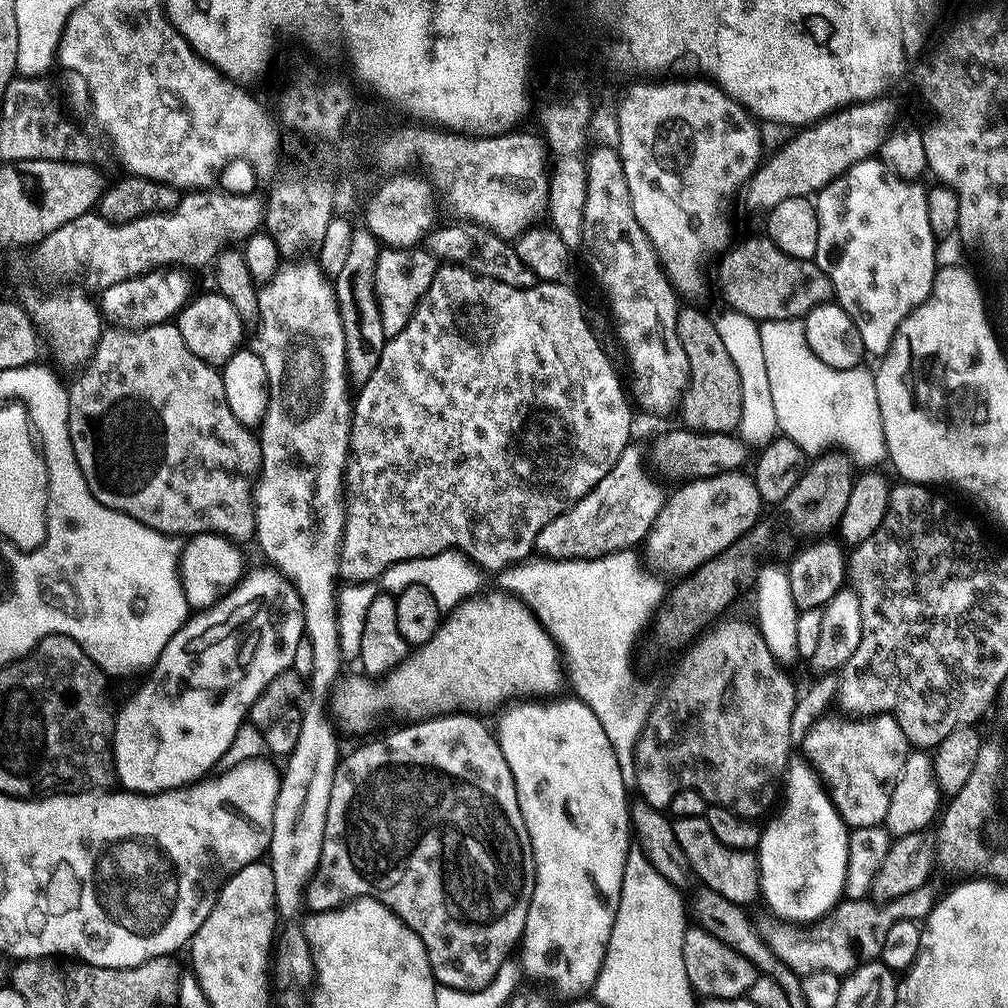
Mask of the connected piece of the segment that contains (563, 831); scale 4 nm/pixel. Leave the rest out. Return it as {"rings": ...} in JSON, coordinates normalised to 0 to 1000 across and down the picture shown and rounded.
{"rings":[[[548,692],[543,696],[512,696],[501,701],[500,707],[496,710],[496,715],[490,718],[490,729],[502,756],[506,760],[506,768],[510,768],[510,780],[514,788],[514,800],[518,804],[518,812],[522,815],[522,823],[526,827],[528,836],[528,850],[532,856],[532,874],[528,880],[528,890],[524,896],[524,906],[522,907],[522,919],[520,927],[516,930],[514,938],[514,955],[519,967],[537,968],[540,972],[545,972],[558,987],[563,990],[575,990],[586,985],[591,978],[591,967],[595,964],[595,958],[599,953],[600,939],[603,938],[605,923],[609,919],[611,910],[611,900],[615,894],[615,884],[617,883],[617,867],[621,859],[621,851],[625,844],[625,800],[621,796],[621,779],[617,776],[617,768],[613,760],[613,752],[605,740],[605,732],[601,732],[601,724],[597,724],[597,716],[576,694],[564,692],[556,694]]]}

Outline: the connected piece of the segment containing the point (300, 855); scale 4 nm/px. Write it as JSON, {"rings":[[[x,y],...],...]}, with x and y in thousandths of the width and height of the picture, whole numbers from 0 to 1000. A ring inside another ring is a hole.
{"rings":[[[310,698],[301,703],[298,712],[298,727],[296,728],[296,740],[284,752],[286,758],[280,762],[278,770],[278,787],[272,800],[272,812],[270,813],[270,829],[266,832],[265,852],[272,863],[272,891],[274,892],[274,904],[279,910],[290,913],[298,905],[302,897],[302,880],[311,876],[310,868],[314,868],[319,847],[319,835],[321,834],[321,820],[323,819],[323,804],[327,796],[327,780],[331,776],[333,759],[338,753],[337,738],[333,735],[333,726],[329,723],[330,715],[326,707],[317,698]]]}

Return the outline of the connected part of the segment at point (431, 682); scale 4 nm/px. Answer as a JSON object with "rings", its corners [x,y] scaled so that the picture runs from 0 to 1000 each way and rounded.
{"rings":[[[508,589],[499,590],[476,591],[473,595],[465,593],[453,599],[443,608],[431,633],[427,633],[427,637],[416,640],[412,646],[402,651],[401,656],[376,677],[360,669],[349,671],[345,676],[342,674],[335,685],[328,688],[328,709],[338,710],[347,725],[361,726],[369,713],[384,702],[390,702],[397,710],[405,710],[403,712],[429,712],[437,707],[451,707],[453,703],[464,708],[479,708],[478,706],[491,698],[499,699],[513,692],[551,691],[555,688],[552,686],[562,679],[562,667],[552,640],[543,627],[532,618],[531,611],[519,595]]]}

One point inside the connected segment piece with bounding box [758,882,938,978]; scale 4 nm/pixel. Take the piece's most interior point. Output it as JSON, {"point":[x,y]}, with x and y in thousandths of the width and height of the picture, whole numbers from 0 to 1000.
{"point":[826,938]}

